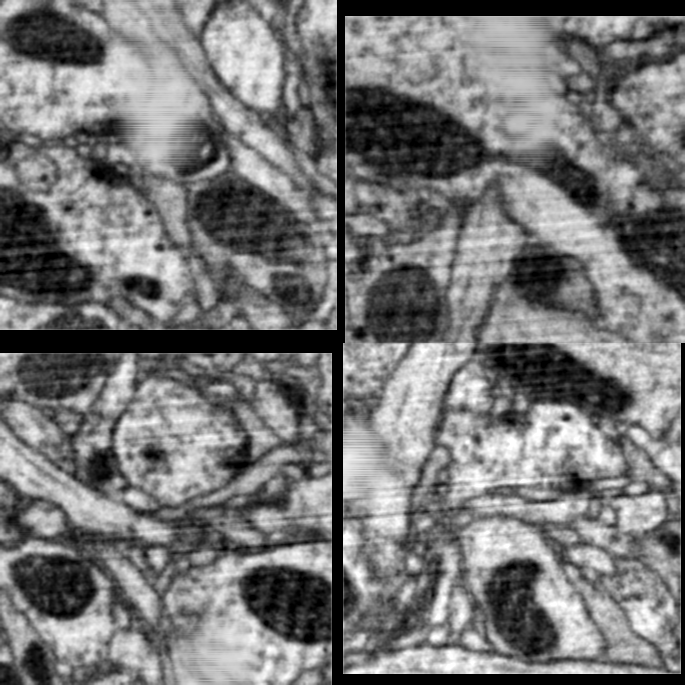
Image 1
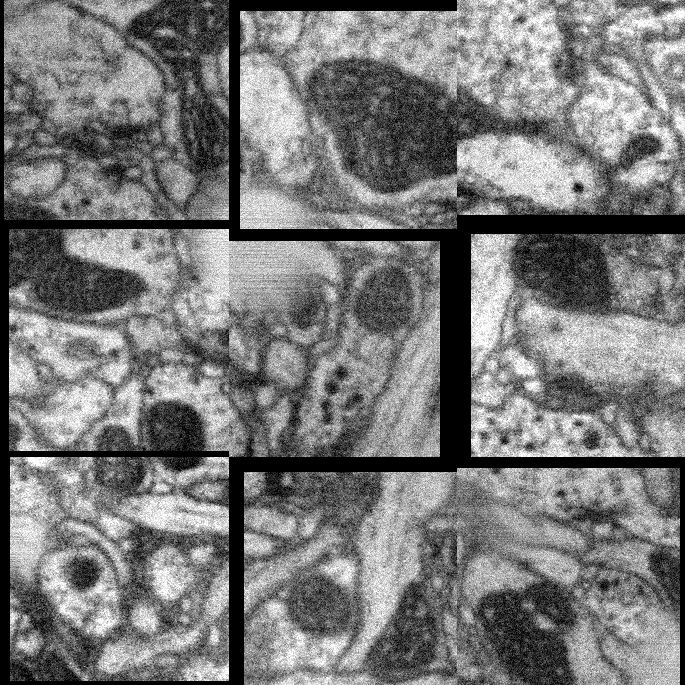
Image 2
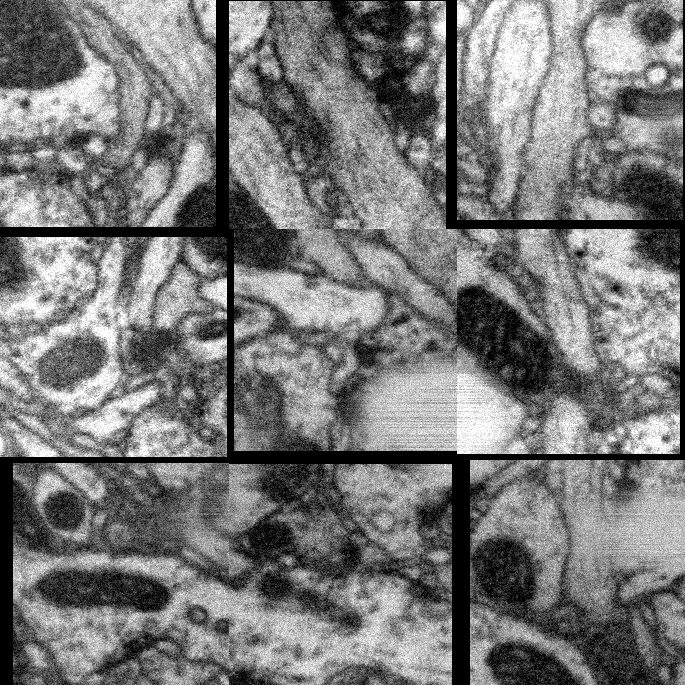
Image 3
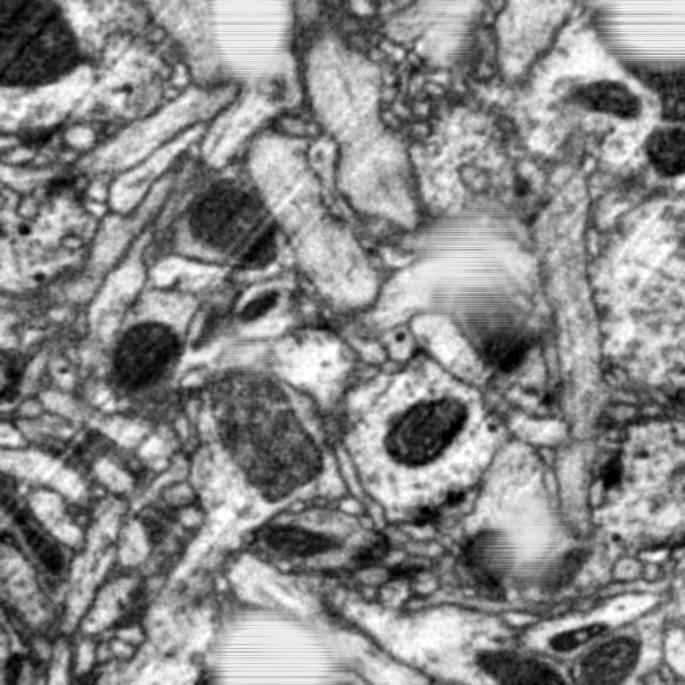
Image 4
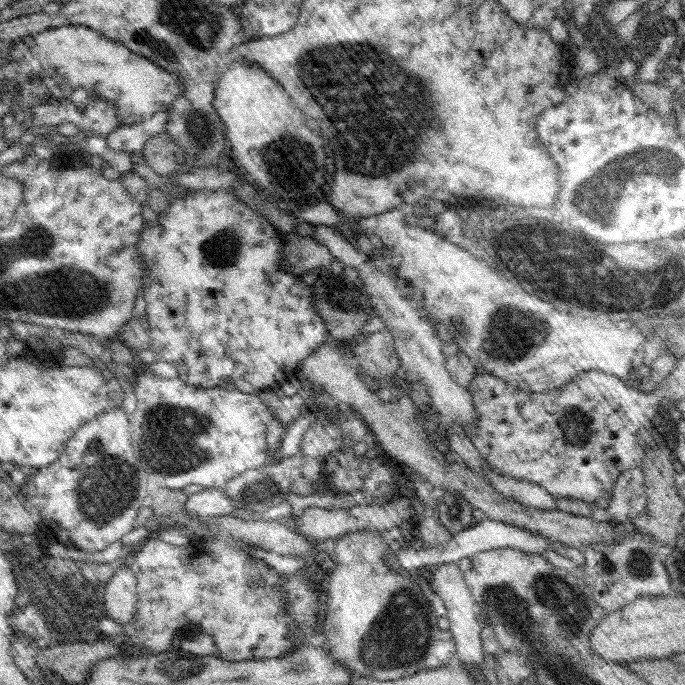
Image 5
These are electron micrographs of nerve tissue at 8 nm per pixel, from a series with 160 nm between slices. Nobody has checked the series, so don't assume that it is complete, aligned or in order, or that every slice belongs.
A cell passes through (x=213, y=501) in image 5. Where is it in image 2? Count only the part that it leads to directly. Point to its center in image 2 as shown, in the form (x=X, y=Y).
(x=274, y=523)

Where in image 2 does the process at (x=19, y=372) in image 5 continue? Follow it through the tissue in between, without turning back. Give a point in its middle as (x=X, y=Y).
(x=64, y=412)

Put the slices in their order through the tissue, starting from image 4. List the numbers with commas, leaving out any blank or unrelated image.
4, 3, 1, 2, 5

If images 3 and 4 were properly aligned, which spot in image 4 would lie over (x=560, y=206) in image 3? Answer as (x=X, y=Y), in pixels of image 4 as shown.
(x=562, y=215)

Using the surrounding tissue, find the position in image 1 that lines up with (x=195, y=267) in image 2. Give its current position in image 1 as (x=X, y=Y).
(x=181, y=260)

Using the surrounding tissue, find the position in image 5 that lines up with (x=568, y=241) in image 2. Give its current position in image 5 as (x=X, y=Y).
(x=554, y=236)

